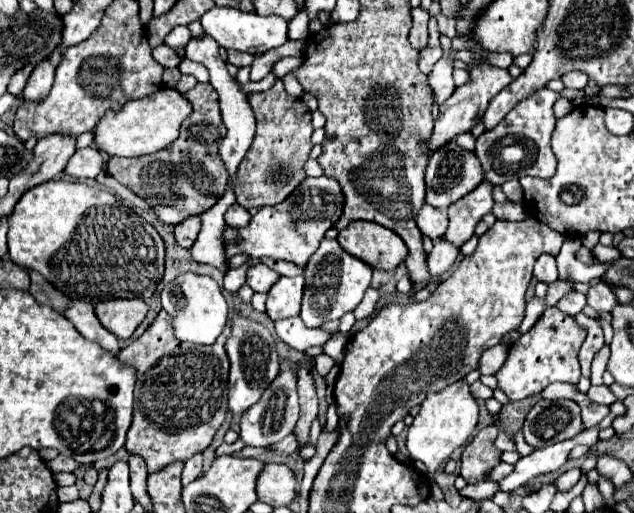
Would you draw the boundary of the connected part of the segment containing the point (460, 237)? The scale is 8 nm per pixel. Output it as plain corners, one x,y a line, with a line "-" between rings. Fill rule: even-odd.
484,180
476,190
472,190
448,208
450,224
442,238
446,242
452,242
456,248
462,248
462,244
474,234
474,228
480,222
480,218
488,214
492,206
492,184

